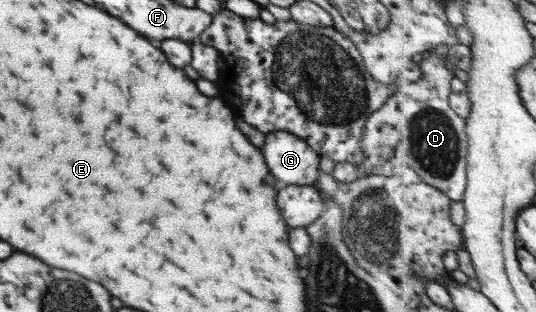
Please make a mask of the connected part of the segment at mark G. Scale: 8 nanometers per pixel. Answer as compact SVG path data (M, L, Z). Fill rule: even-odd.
M272 131L265 137L264 146L258 150L279 185L316 186L320 156L304 140L286 131Z

